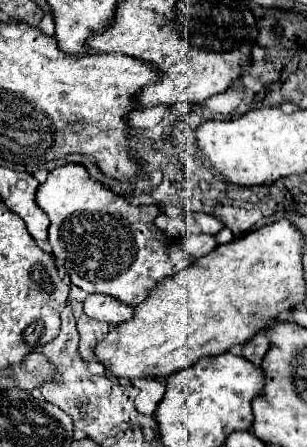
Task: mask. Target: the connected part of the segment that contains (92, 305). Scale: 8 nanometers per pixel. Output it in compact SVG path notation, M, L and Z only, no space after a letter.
M89 294L83 302L83 310L89 318L109 324L121 324L133 316L133 306L127 306L105 294Z

